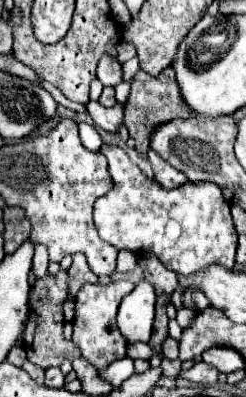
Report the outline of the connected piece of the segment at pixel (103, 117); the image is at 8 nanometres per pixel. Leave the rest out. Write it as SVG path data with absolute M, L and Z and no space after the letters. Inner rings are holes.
M90 101L86 107L88 107L88 113L98 127L102 127L106 131L116 131L118 129L118 125L122 121L122 107L106 109L98 101Z

